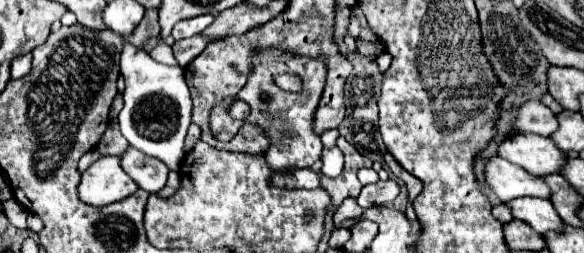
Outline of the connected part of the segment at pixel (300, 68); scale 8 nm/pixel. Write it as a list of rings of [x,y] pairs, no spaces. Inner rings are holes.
[[[263,47],[255,49],[251,53],[251,71],[247,73],[247,83],[239,91],[239,99],[247,101],[251,105],[251,115],[247,117],[249,123],[263,129],[267,135],[271,147],[265,153],[265,159],[273,171],[281,171],[283,167],[311,167],[321,157],[321,139],[313,129],[315,123],[315,111],[319,107],[319,99],[325,89],[327,79],[327,59],[323,55],[319,57],[307,57],[293,51],[283,51],[279,47]],[[295,71],[303,79],[303,93],[289,93],[275,85],[273,77],[277,73]]]

